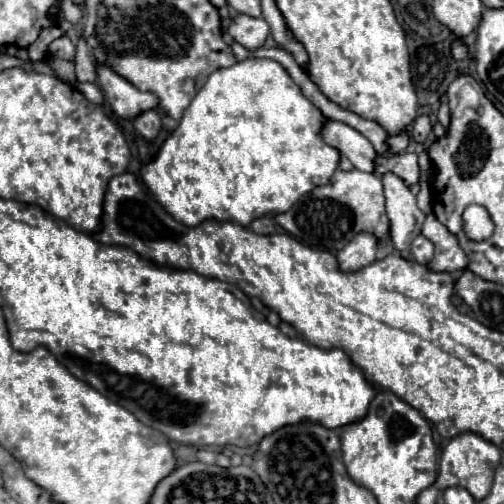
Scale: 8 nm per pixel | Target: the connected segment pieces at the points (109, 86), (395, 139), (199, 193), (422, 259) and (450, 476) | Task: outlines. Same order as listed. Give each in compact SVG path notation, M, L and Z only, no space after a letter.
M95 64L95 68L105 103L109 104L116 117L135 118L137 114L159 106L159 98L155 94L133 88L133 84L129 84L123 76L117 76L117 72L109 66Z
M403 132L403 134L399 134L399 136L389 136L387 142L389 142L389 146L391 146L391 152L397 154L397 152L403 152L403 150L407 148L409 138L407 138L407 134Z
M247 58L243 62L237 62L235 66L229 68L221 68L215 70L209 80L205 82L205 86L197 92L197 96L191 100L191 104L187 106L187 110L183 112L183 118L179 122L179 126L169 134L169 138L163 142L163 146L157 150L157 156L153 156L151 162L147 162L141 168L141 180L143 184L153 192L155 200L181 224L185 226L197 226L203 220L233 220L241 226L249 226L253 218L267 214L267 216L277 216L281 212L287 212L301 196L305 196L307 192L311 192L317 186L323 186L329 182L331 174L337 170L339 166L339 150L327 146L321 138L319 138L319 130L323 124L325 116L301 94L301 90L297 88L297 84L291 80L291 76L285 72L285 68L281 68L281 64L277 64L275 60L267 60L267 58Z
M417 236L411 244L411 256L417 264L427 264L433 258L433 244L425 236Z
M473 432L459 434L443 450L443 456L441 456L441 462L439 462L439 476L437 476L435 486L439 490L451 488L451 486L461 486L461 488L469 490L471 496L479 502L491 492L493 474L495 474L495 468L499 466L499 458L501 458L499 448L495 444L487 442L485 438L481 438Z

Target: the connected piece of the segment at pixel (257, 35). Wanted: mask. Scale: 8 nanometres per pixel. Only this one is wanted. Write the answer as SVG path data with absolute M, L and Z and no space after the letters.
M235 16L229 24L229 34L233 36L235 42L245 46L247 50L257 50L263 46L267 34L269 34L269 24L263 18L253 18L253 16Z

